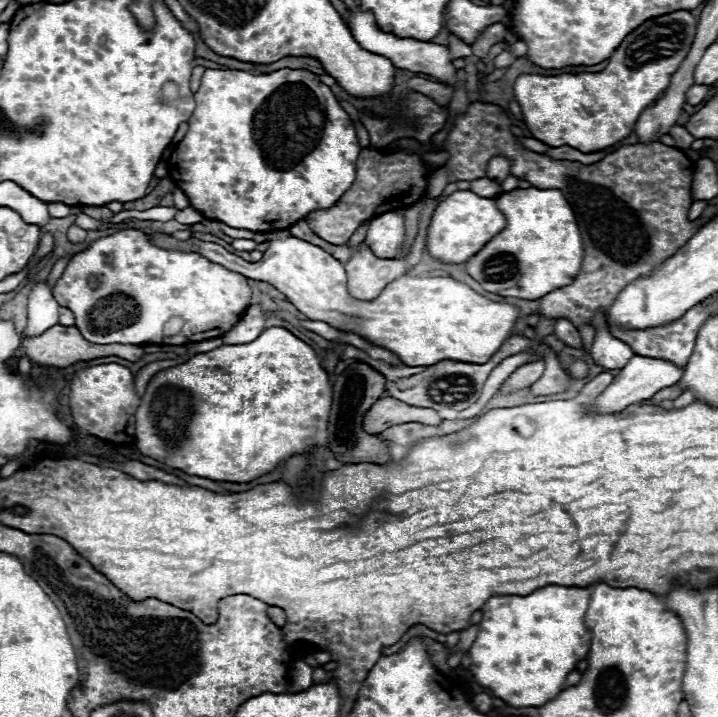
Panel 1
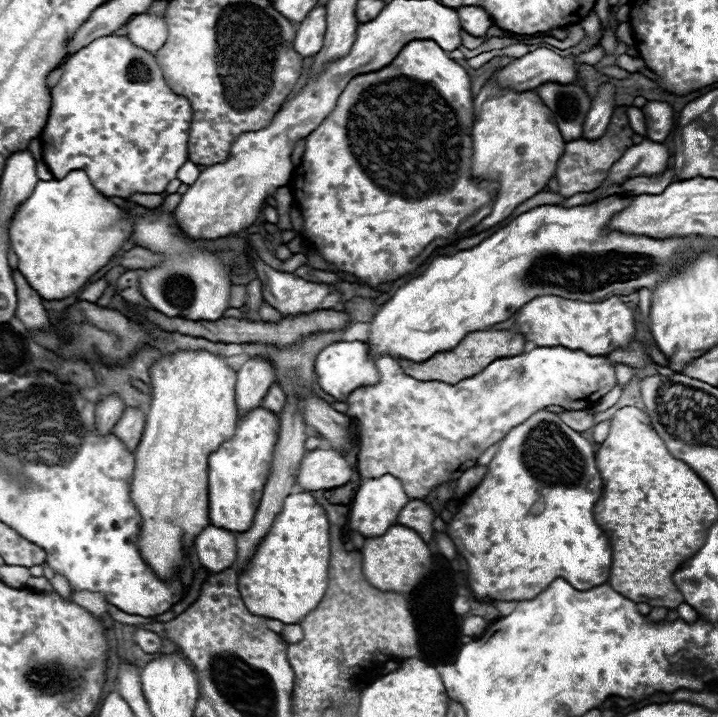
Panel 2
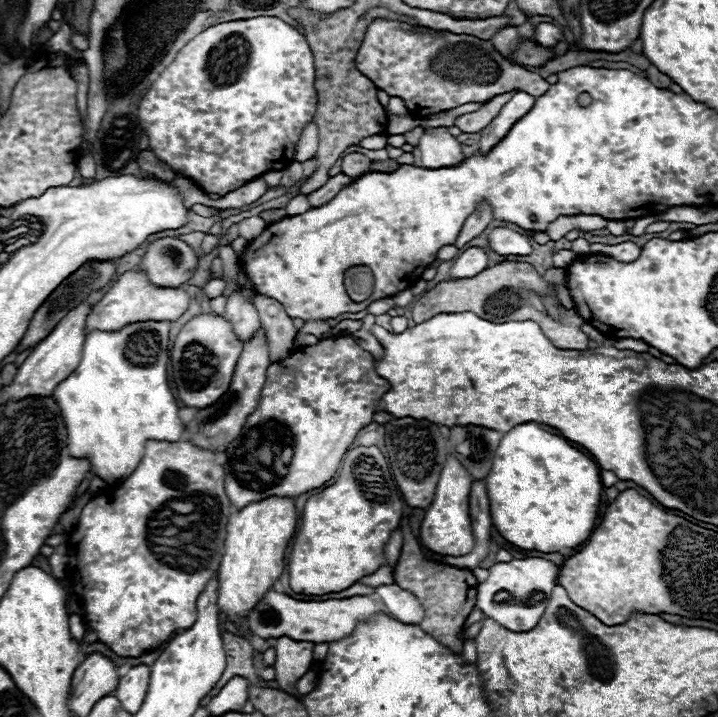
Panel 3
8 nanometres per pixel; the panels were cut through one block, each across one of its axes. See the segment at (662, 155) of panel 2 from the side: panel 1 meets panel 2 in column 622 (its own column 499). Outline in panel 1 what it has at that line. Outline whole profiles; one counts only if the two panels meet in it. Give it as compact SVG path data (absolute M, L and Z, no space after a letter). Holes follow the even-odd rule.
M492 156L492 160L488 162L486 176L496 182L502 182L506 176L510 176L510 164L512 160L508 160L506 156Z

